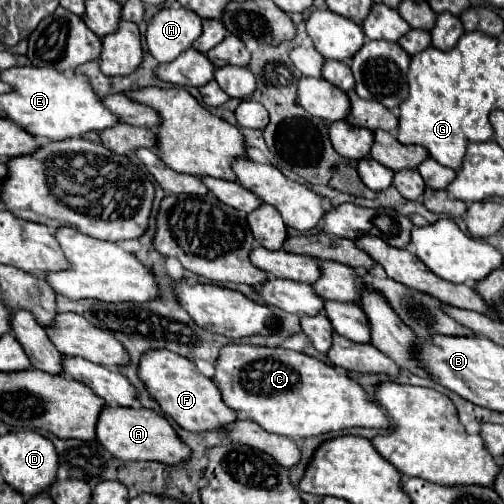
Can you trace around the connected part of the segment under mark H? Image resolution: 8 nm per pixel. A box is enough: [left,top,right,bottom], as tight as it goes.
[147,8,201,64]

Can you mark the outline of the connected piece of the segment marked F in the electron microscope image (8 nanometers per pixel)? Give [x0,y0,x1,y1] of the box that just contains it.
[139,352,237,432]

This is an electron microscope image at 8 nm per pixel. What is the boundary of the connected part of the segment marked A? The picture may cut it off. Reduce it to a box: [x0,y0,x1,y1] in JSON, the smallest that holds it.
[97,406,191,466]

